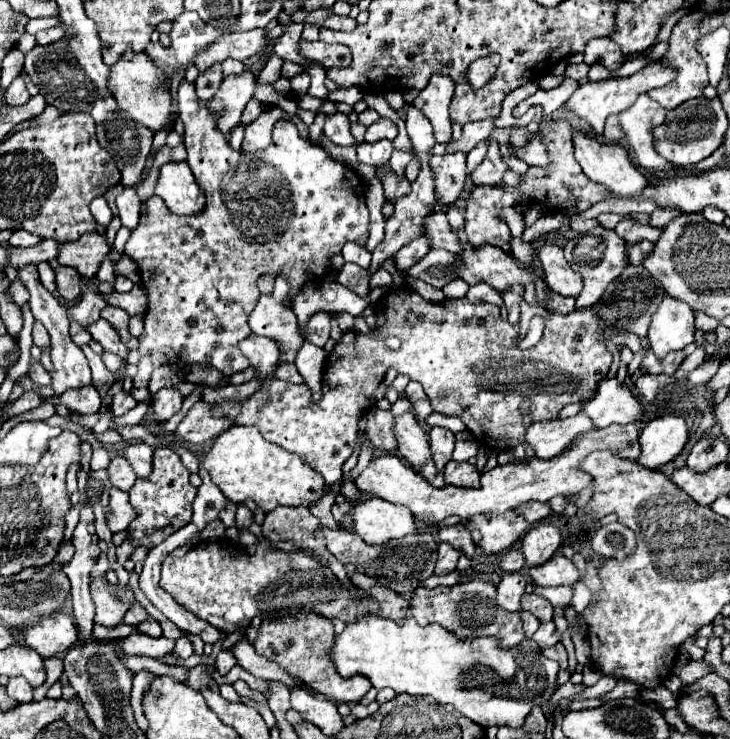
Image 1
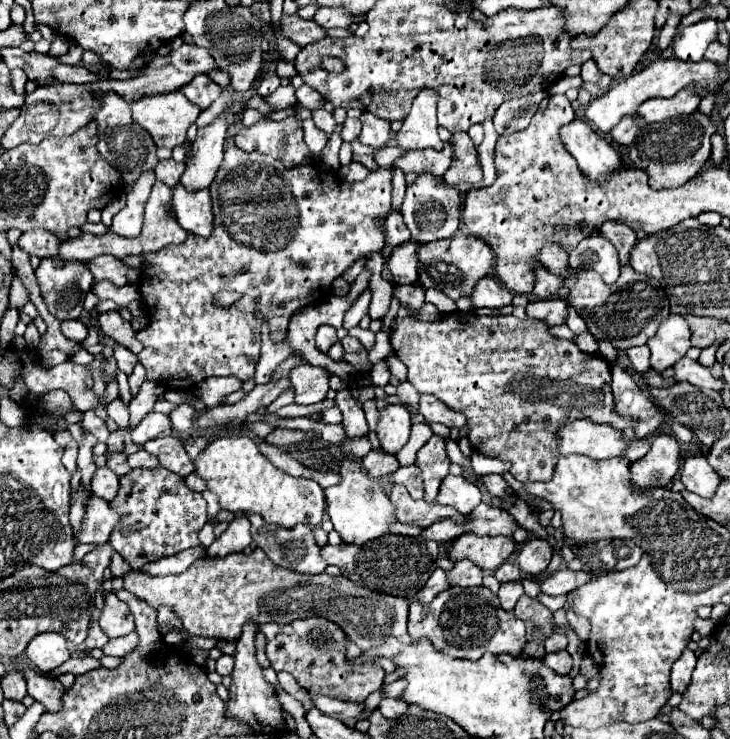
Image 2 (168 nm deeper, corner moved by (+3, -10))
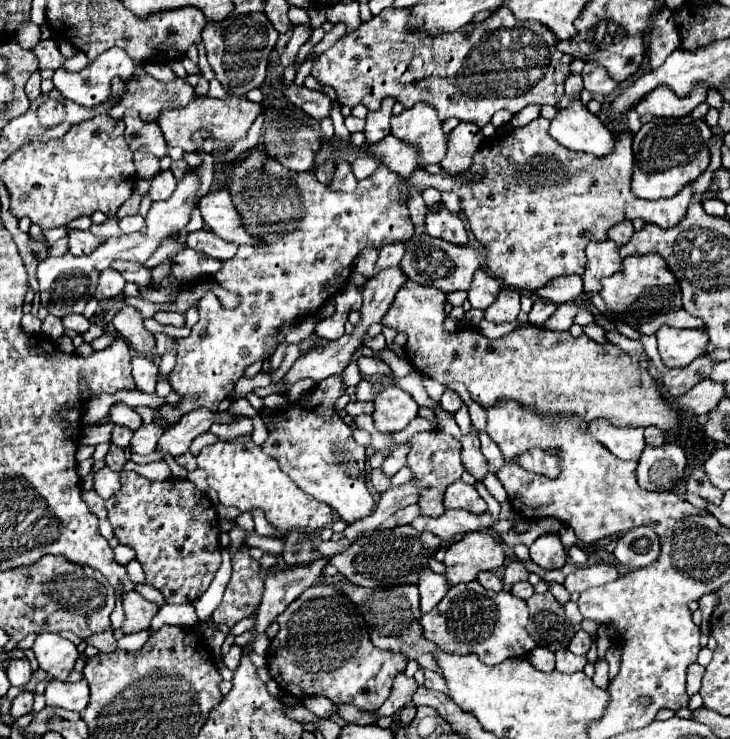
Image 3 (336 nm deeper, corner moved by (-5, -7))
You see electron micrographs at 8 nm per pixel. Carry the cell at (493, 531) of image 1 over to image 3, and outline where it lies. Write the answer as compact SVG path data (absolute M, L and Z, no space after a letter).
M474 532L464 536L462 542L450 544L444 566L450 586L472 582L484 570L498 570L504 564L502 544L490 532Z

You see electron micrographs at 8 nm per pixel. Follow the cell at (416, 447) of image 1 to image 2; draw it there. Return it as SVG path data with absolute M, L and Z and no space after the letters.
M388 405L380 413L380 423L376 435L384 451L396 455L410 437L410 413L402 405Z

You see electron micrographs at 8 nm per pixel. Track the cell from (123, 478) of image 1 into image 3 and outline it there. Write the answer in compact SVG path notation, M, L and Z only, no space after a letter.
M104 466L94 474L94 490L100 498L108 500L118 492L118 488L120 488L120 472L114 472L108 466Z

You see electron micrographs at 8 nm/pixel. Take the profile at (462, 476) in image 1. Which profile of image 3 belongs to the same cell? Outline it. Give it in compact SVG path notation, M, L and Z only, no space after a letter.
M462 480L452 482L446 488L444 494L444 506L446 508L460 508L472 514L484 514L486 512L486 502L484 498L478 494L478 490Z

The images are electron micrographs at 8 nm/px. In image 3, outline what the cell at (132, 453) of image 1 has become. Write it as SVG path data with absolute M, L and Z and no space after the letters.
M112 444L110 446L110 452L106 454L106 458L104 458L104 462L106 462L106 466L108 468L112 468L112 470L122 470L122 466L126 464L126 456L124 456L124 450L122 448L118 448L116 444Z

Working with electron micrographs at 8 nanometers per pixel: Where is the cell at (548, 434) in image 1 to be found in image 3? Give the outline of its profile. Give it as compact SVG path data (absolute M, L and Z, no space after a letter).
M598 418L590 428L594 430L594 438L598 438L620 460L638 460L646 446L642 426L620 428L620 426L612 426L604 418Z

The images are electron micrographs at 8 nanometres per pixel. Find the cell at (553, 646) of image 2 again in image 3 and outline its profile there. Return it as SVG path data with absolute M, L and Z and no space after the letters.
M580 630L580 632L572 638L572 642L570 642L568 648L570 648L574 654L586 654L586 652L590 650L590 644L592 644L590 634L584 632L584 630Z

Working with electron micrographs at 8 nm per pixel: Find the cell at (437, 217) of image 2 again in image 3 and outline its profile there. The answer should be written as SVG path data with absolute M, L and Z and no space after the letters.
M444 206L438 214L428 212L426 216L426 234L442 238L446 242L452 242L456 246L468 244L468 232L464 228L464 222L460 216L452 216Z

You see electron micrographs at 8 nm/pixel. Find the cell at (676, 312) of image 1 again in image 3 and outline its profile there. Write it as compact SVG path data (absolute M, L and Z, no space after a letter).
M660 326L656 338L660 356L668 368L684 368L698 356L706 354L708 334L700 328Z

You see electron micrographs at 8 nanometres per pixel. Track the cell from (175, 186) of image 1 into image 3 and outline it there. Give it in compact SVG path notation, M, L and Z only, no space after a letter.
M220 188L220 190L204 196L200 202L200 212L202 212L204 222L220 238L224 238L228 242L236 242L236 244L250 244L250 246L262 244L262 240L258 236L252 236L246 232L242 216L238 214L228 190Z

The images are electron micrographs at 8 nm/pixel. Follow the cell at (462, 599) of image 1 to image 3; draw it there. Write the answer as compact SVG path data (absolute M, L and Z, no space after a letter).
M474 580L452 586L442 602L430 614L422 616L420 624L424 628L424 638L436 642L440 650L452 654L476 654L482 662L500 664L506 658L524 656L536 648L536 640L530 638L524 628L528 616L530 612L524 600L504 590L488 592Z

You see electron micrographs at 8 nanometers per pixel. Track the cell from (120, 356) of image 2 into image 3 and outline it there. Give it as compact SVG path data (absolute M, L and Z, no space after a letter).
M134 356L132 358L132 376L136 382L136 388L140 392L154 392L156 386L156 376L158 376L158 366L154 360L146 356Z

